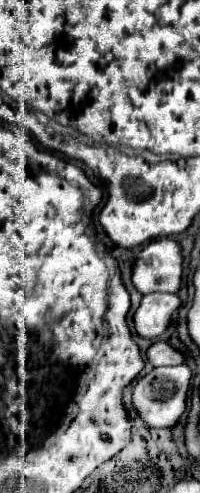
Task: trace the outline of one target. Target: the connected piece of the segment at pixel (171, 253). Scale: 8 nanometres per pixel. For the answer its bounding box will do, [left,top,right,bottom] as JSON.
[132,238,182,294]

